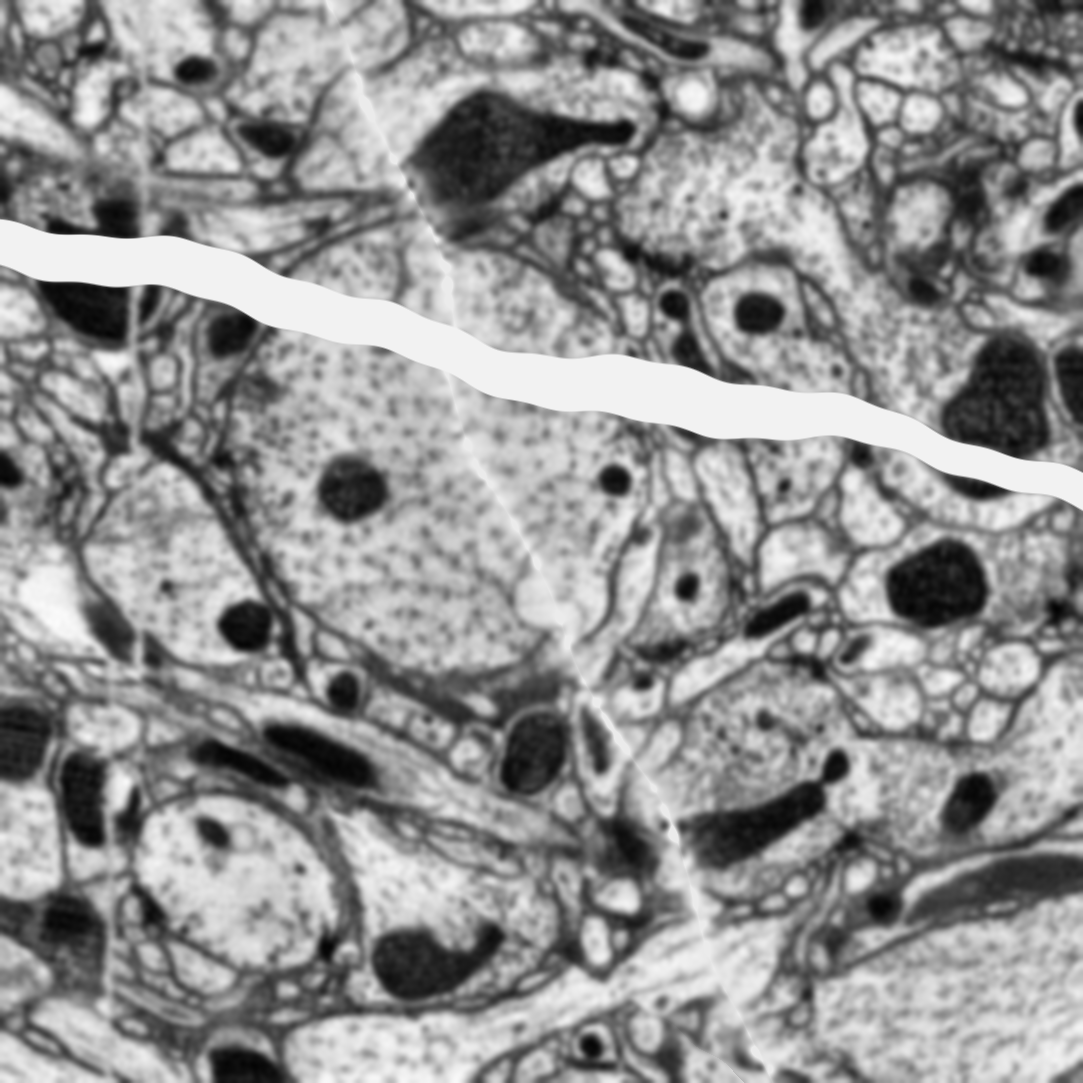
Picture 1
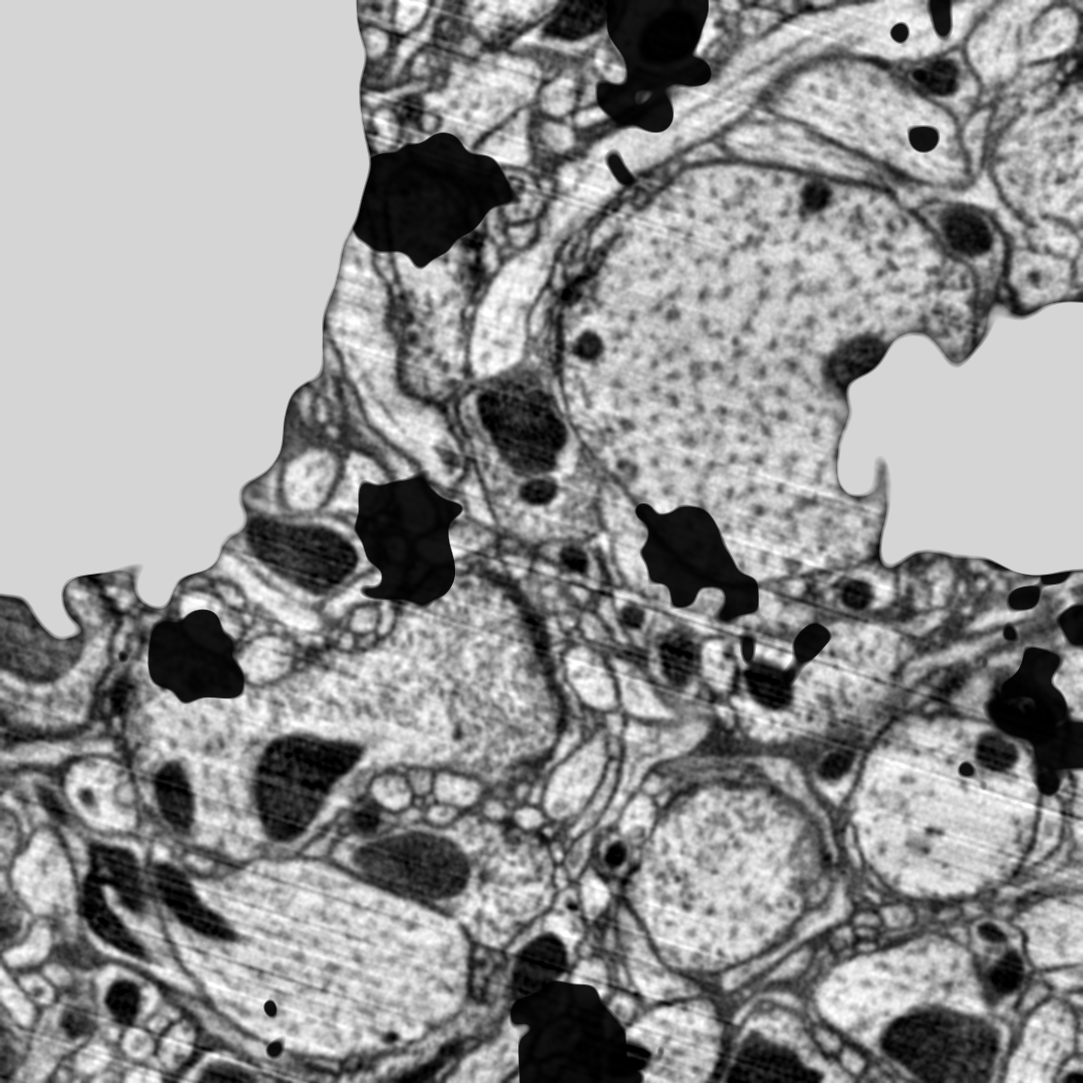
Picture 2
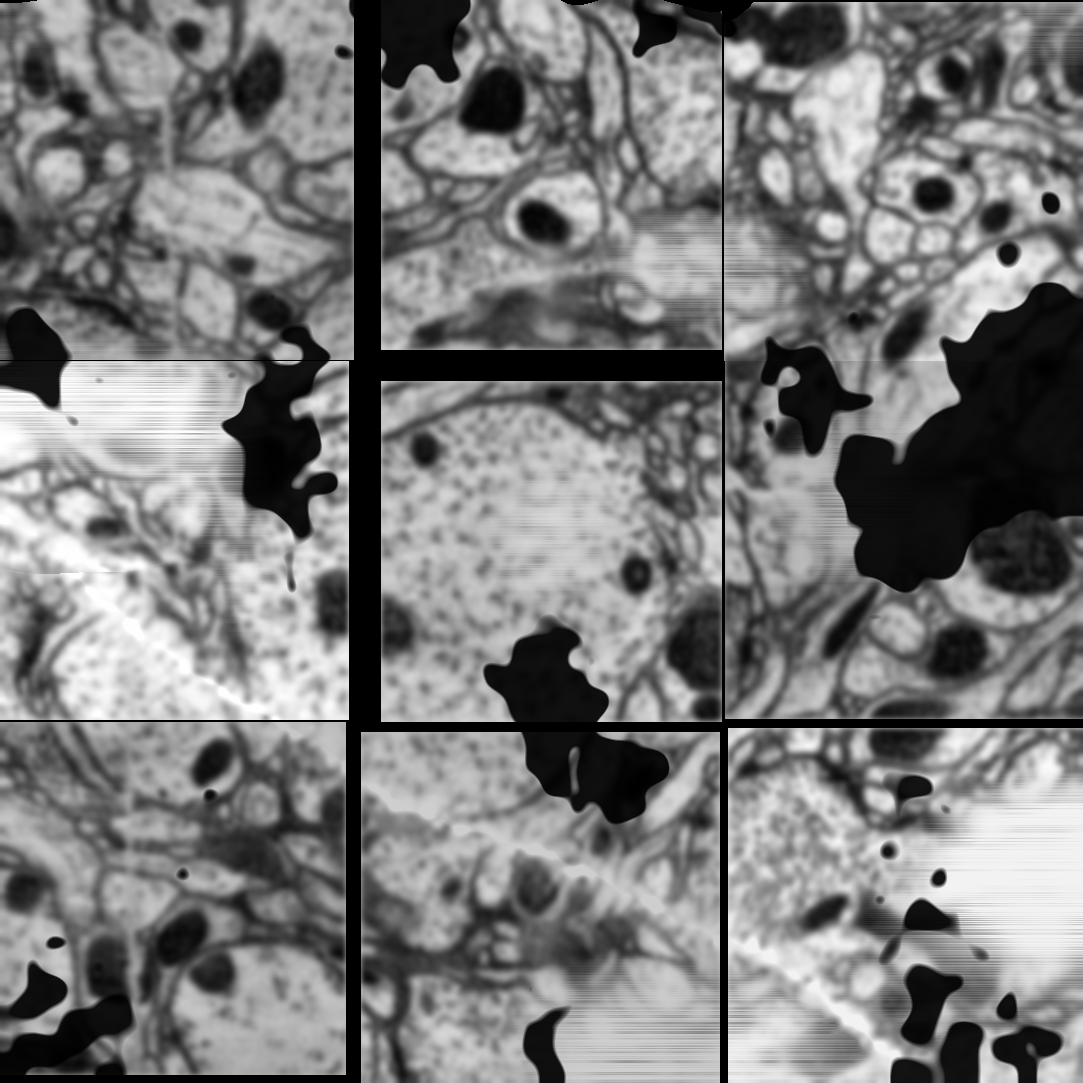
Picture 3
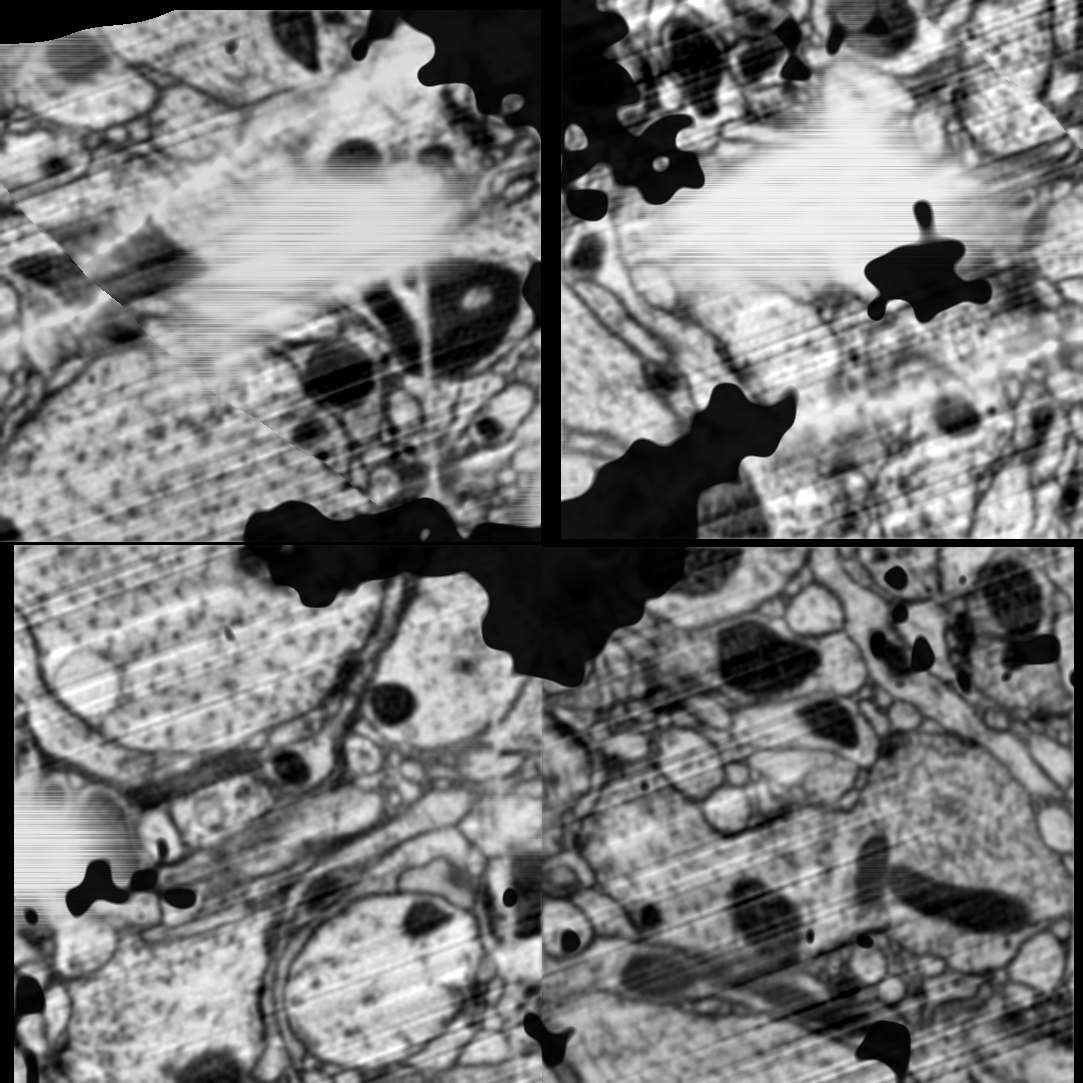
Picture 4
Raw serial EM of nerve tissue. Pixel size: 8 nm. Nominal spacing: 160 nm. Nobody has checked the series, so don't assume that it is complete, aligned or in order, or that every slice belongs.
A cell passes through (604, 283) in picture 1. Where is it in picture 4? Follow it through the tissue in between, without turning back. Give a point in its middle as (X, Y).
(1070, 387)

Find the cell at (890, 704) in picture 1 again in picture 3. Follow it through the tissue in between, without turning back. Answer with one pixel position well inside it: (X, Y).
(879, 800)

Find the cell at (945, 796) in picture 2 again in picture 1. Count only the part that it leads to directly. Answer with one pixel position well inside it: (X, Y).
(224, 872)

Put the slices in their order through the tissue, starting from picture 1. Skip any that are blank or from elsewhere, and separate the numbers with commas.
1, 4, 3, 2

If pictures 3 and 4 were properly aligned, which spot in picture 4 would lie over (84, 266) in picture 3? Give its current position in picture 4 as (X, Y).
(499, 160)

